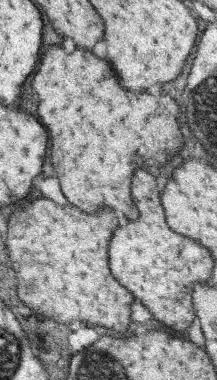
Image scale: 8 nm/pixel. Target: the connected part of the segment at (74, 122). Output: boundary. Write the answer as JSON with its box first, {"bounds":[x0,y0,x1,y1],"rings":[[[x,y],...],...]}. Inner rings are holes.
{"bounds":[33,46,185,220],"rings":[[[51,46],[47,52],[45,52],[45,56],[41,58],[41,64],[39,64],[39,68],[37,68],[37,72],[35,72],[35,76],[33,76],[33,90],[39,94],[39,116],[41,116],[41,124],[49,130],[49,136],[51,136],[51,160],[57,164],[57,166],[53,166],[53,170],[55,170],[55,174],[57,174],[57,178],[59,178],[59,182],[61,182],[61,190],[63,190],[63,194],[67,196],[67,200],[73,204],[73,206],[77,206],[79,210],[83,210],[83,212],[89,212],[89,214],[93,214],[93,212],[97,212],[101,206],[109,206],[109,208],[113,208],[113,210],[121,210],[123,214],[125,214],[125,218],[129,218],[129,220],[137,220],[137,205],[134,204],[133,200],[131,200],[131,178],[133,178],[133,172],[137,170],[137,168],[145,168],[147,164],[147,160],[153,160],[155,162],[155,166],[165,166],[181,148],[183,148],[183,144],[185,144],[185,140],[183,140],[183,136],[181,136],[181,132],[179,132],[179,126],[177,126],[177,114],[179,114],[179,106],[177,106],[177,102],[173,100],[173,98],[153,98],[151,94],[133,94],[133,92],[125,92],[121,86],[119,86],[119,82],[117,82],[117,78],[115,78],[115,72],[113,72],[113,68],[107,64],[107,60],[103,60],[103,58],[97,58],[95,54],[91,54],[89,50],[75,50],[73,54],[67,54],[63,48],[55,48],[55,46]]]}

